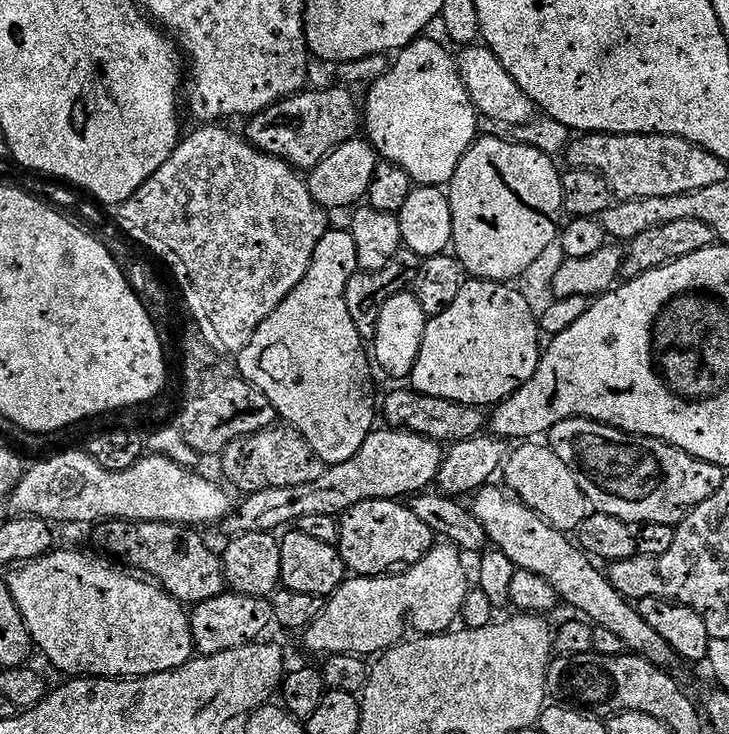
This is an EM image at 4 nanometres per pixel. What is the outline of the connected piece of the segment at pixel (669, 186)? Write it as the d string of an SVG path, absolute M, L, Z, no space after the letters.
M580 134L566 149L567 167L581 172L599 172L617 201L681 196L700 190L688 176L692 144L677 136L610 136Z

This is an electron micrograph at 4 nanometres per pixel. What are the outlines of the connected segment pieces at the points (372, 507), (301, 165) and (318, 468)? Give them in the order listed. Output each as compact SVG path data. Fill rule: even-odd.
M367 500L347 508L339 517L338 551L344 567L356 576L383 576L420 561L434 547L429 526L400 500Z
M332 86L329 92L305 90L289 99L280 100L277 104L272 104L268 107L265 112L260 112L257 116L251 117L247 121L248 129L243 129L242 135L259 152L265 152L267 156L275 156L276 159L283 160L285 164L289 164L294 169L314 169L337 146L344 144L350 139L349 133L344 133L348 128L348 100L344 97L344 92L345 89L343 87Z
M273 426L262 432L255 432L252 436L243 436L224 447L224 451L218 457L220 468L224 476L240 491L240 494L257 492L263 488L293 488L294 486L306 486L313 484L326 471L326 465L316 457L316 452L304 437L291 426Z

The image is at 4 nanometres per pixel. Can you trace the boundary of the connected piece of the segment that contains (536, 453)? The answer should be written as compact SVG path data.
M524 442L517 447L520 449L509 458L508 465L507 460L503 465L503 483L511 495L544 517L553 528L565 534L575 533L590 514L589 502L582 494L570 466L566 466L566 462L562 462L562 458L558 458L558 454L554 454L551 447L541 444Z

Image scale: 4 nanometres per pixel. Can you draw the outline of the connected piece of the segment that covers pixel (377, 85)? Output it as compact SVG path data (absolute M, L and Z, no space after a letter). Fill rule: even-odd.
M417 38L407 48L401 48L391 61L387 74L375 80L367 89L368 97L364 100L364 128L368 131L368 143L375 149L381 161L399 166L417 185L446 186L454 178L458 162L462 162L464 155L478 139L478 113L458 74L453 53L448 53L436 40L424 39Z

